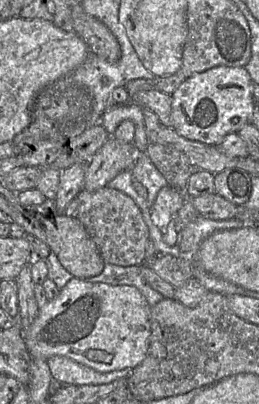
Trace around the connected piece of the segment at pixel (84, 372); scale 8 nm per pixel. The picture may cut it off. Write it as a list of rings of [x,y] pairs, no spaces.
[[[53,356],[47,360],[55,381],[63,385],[101,385],[125,379],[130,372],[123,369],[111,372],[98,372],[64,356]]]

